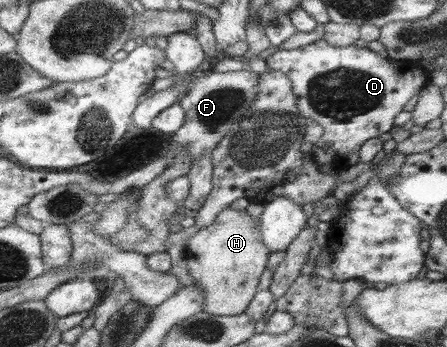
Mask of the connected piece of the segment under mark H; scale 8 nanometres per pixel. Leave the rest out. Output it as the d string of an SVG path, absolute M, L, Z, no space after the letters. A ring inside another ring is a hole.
M224 208L211 224L202 226L187 239L186 247L187 272L203 291L203 311L213 316L242 313L257 291L258 278L271 253L262 243L259 218L245 210Z

